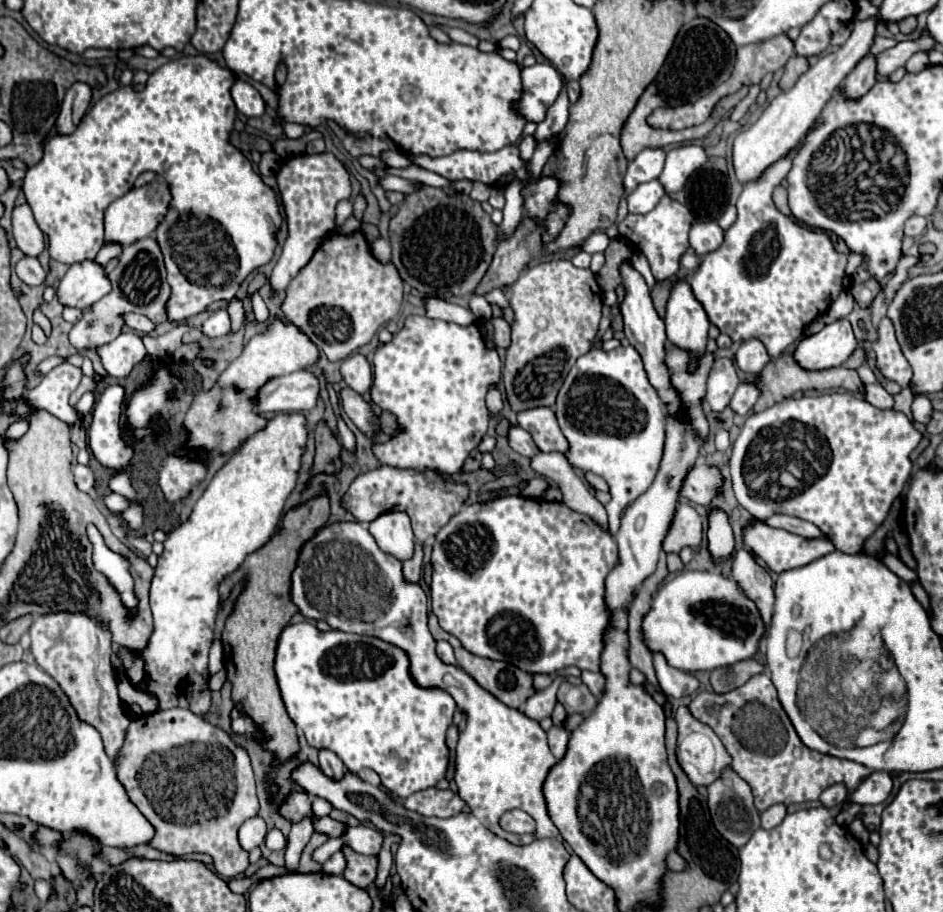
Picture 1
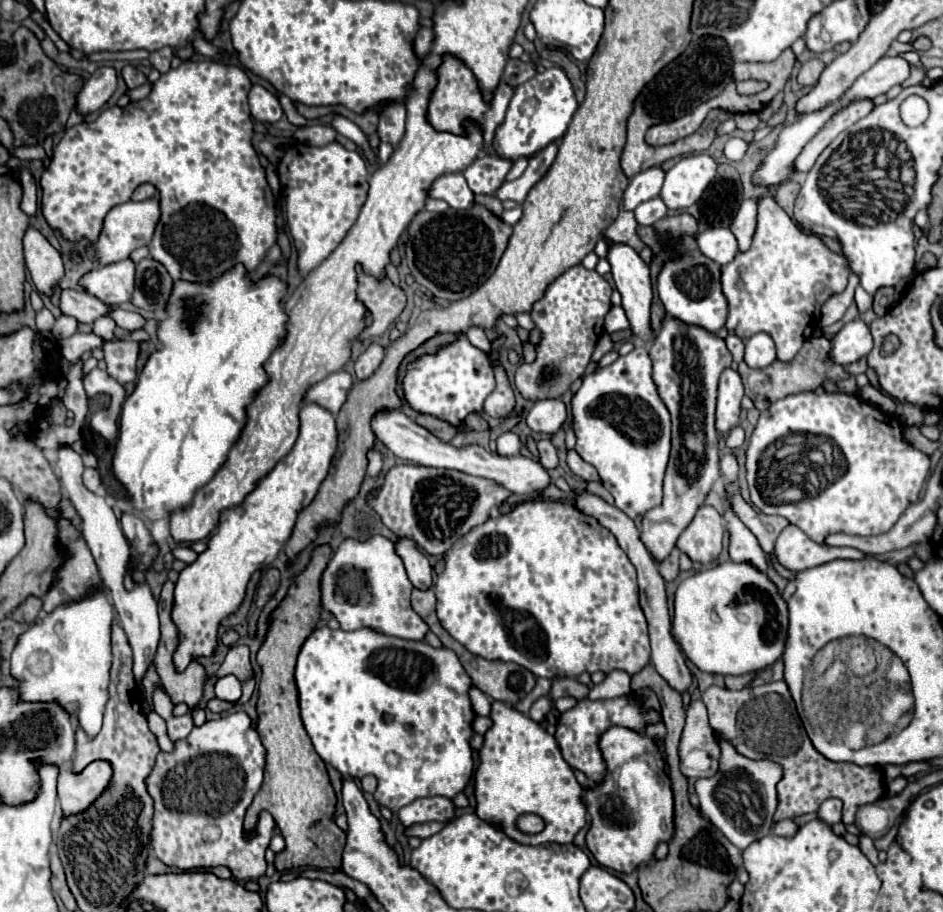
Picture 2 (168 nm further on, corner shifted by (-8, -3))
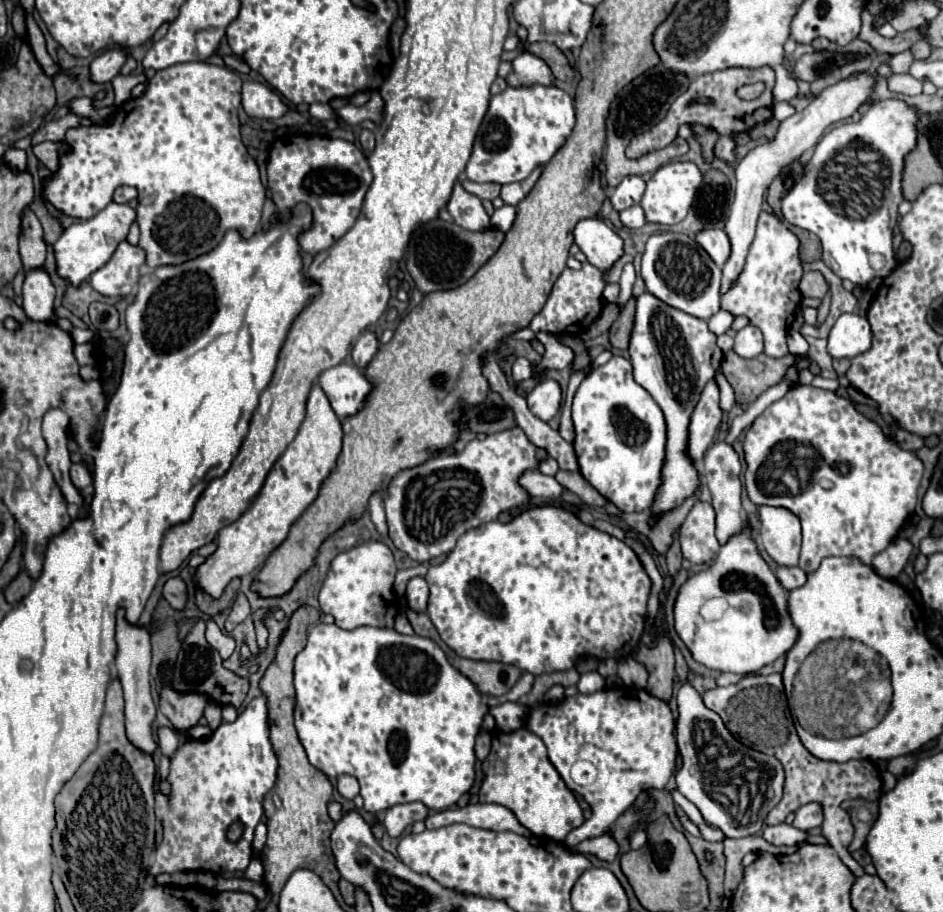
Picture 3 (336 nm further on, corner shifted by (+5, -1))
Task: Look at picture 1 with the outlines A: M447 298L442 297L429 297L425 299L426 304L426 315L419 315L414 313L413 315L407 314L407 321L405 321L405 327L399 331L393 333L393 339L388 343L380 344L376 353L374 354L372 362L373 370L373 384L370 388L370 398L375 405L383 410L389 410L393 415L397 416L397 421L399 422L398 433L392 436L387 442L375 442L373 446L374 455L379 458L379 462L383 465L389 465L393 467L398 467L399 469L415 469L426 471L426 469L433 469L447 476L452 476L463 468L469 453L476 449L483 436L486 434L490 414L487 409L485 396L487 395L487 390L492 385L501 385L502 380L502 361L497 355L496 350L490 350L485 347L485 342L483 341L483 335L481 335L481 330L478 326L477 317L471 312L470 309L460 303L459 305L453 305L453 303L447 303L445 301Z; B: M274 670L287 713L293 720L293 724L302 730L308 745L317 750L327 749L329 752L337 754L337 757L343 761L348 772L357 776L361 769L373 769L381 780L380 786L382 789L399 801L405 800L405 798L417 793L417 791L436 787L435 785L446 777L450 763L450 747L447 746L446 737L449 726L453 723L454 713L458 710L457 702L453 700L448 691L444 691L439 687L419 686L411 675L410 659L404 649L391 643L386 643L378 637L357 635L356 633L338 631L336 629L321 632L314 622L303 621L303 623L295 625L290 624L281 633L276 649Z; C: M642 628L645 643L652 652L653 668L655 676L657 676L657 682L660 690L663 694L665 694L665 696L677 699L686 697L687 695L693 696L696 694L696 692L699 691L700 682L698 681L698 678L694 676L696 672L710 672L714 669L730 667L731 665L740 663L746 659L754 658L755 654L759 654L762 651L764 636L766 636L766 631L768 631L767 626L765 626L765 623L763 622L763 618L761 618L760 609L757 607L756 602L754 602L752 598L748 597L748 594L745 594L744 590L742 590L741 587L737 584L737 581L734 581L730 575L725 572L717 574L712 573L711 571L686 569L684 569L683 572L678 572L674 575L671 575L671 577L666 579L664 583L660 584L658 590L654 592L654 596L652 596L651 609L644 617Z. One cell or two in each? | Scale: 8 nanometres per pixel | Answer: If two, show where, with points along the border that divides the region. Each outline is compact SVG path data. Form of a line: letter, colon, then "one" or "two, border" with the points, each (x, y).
A: two, border (424, 315), (454, 322), (462, 326), (474, 322), (477, 323)
B: one
C: two, border (652, 652), (659, 651), (672, 666), (693, 674)

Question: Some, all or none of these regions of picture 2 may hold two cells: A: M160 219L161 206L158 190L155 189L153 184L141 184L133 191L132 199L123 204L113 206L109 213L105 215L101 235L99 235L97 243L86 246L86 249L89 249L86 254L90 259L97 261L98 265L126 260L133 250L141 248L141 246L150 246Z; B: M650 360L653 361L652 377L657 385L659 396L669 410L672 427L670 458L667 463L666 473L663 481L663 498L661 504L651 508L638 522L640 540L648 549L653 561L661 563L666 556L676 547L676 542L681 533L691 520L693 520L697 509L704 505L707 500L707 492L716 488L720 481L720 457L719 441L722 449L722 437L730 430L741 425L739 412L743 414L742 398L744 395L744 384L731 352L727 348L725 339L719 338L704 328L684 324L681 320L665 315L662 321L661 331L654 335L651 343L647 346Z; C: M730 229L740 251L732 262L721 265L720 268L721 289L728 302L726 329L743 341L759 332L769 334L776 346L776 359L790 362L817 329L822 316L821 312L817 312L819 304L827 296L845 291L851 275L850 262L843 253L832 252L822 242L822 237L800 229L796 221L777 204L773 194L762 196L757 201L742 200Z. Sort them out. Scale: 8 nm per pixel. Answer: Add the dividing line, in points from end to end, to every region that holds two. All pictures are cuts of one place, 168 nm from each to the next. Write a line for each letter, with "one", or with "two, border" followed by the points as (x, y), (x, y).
A: two, border (157, 196), (144, 199), (132, 200)
B: two, border (733, 366), (728, 366), (720, 374), (717, 382), (714, 424), (716, 431), (722, 436)
C: two, border (757, 201), (755, 231), (752, 234), (751, 243), (746, 250), (740, 251)

